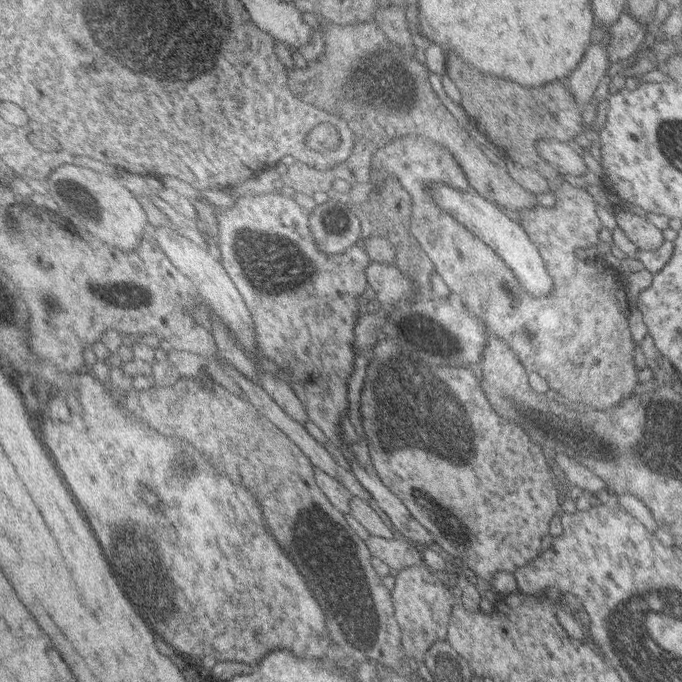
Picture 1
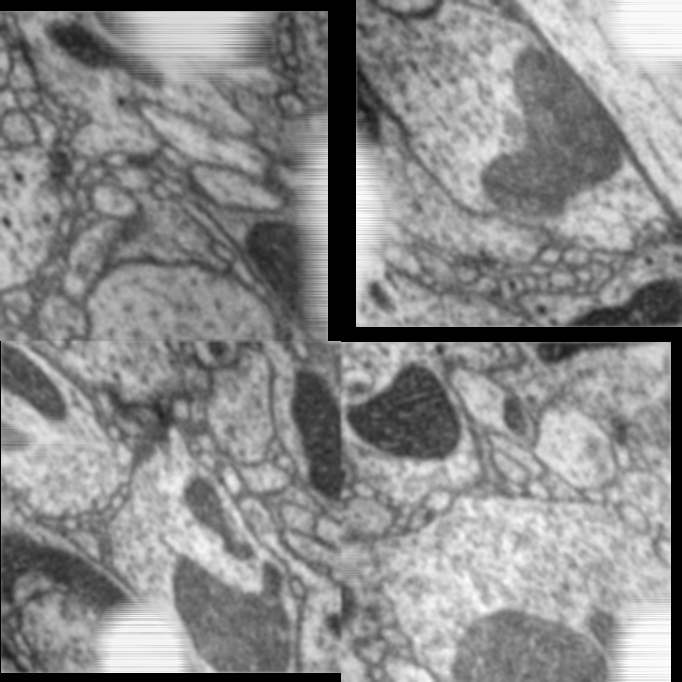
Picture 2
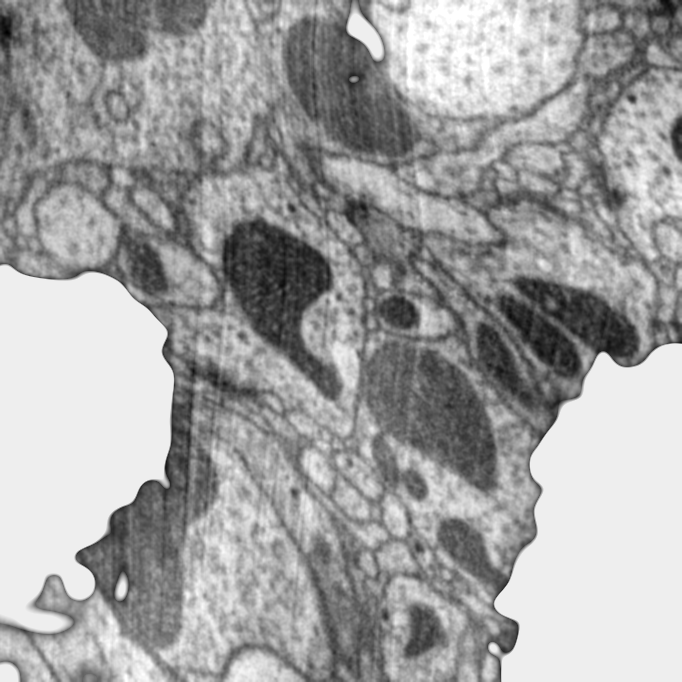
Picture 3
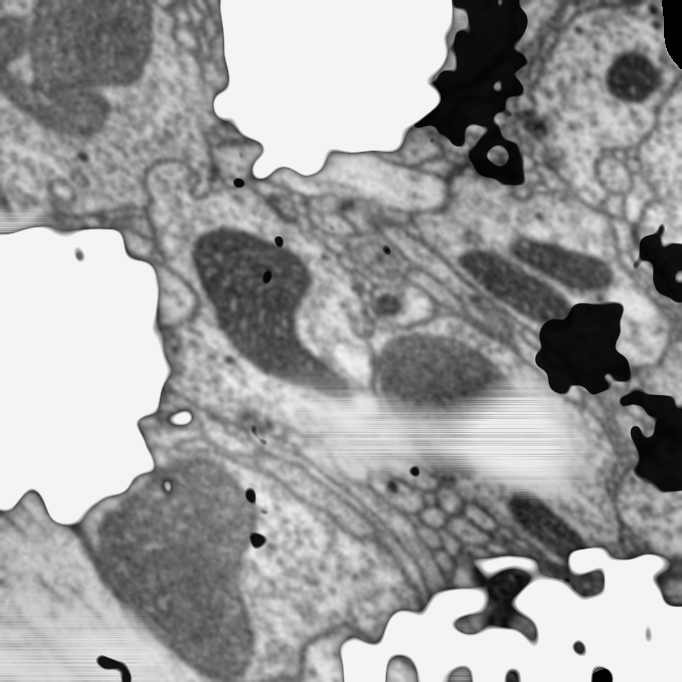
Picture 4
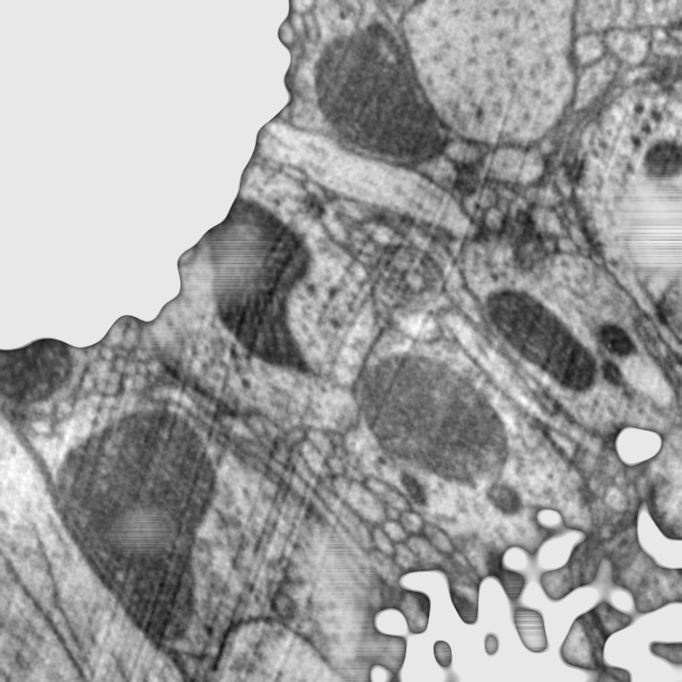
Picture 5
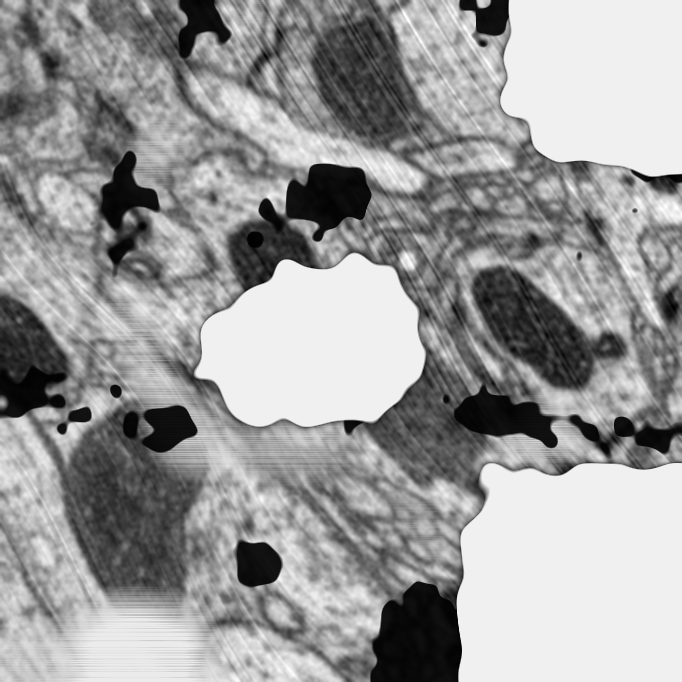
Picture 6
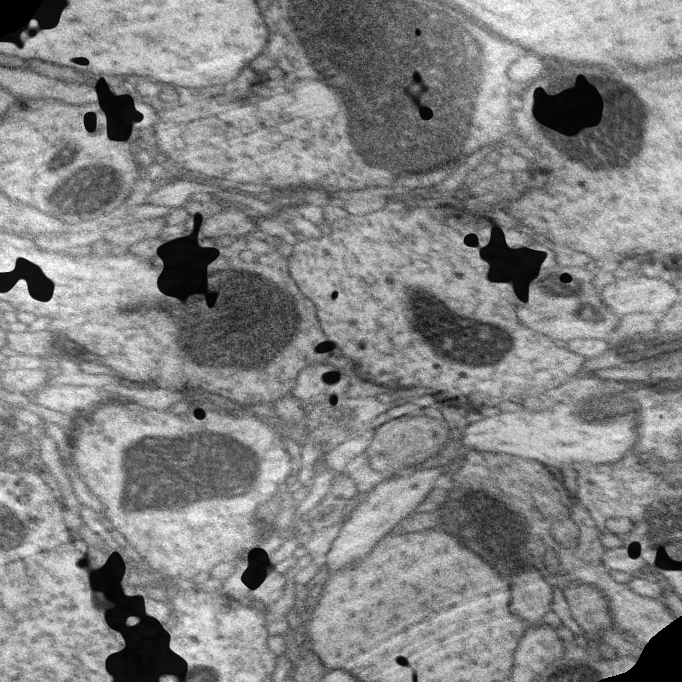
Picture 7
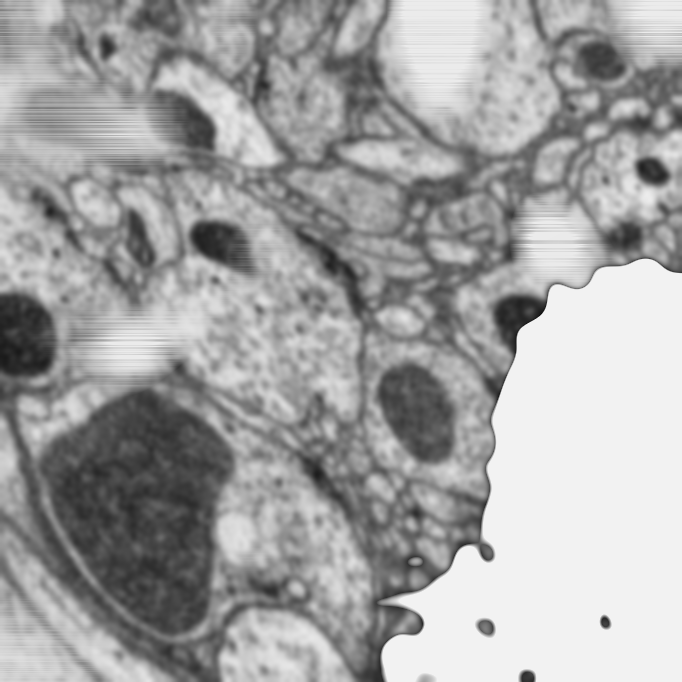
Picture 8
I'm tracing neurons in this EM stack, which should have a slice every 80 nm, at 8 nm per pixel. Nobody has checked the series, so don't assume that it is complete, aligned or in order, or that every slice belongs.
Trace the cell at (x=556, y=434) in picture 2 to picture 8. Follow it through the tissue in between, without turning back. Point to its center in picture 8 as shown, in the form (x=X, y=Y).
(x=98, y=207)

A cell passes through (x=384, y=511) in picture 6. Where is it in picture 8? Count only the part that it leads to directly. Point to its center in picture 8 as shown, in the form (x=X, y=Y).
(x=379, y=485)

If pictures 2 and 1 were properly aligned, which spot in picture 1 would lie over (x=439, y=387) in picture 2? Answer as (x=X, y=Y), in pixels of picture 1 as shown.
(x=242, y=289)

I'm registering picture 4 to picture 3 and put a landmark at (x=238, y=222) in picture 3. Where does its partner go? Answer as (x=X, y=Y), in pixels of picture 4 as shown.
(x=207, y=238)

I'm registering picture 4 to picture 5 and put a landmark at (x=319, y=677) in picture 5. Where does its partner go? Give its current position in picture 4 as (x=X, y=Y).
(x=399, y=671)

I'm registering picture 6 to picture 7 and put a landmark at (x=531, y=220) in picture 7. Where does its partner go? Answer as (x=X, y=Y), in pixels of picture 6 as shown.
(x=114, y=319)

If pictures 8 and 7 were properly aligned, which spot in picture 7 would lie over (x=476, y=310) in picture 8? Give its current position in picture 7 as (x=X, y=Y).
(x=262, y=442)

